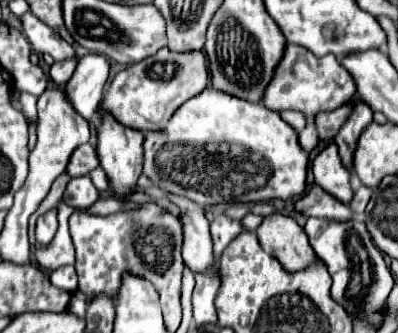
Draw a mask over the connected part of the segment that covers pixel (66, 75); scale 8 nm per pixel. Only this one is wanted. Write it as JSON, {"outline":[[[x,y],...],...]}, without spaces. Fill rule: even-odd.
{"outline":[[[58,61],[50,67],[50,81],[56,85],[56,87],[62,87],[74,73],[74,67],[76,63],[74,61]]]}

